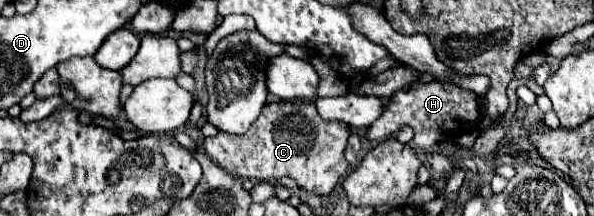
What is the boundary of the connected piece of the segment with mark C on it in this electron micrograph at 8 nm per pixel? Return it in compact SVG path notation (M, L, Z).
M270 102L262 108L260 118L246 134L236 136L218 132L214 138L204 140L204 152L232 176L258 182L288 176L296 180L302 190L316 196L328 196L348 172L348 162L344 158L348 136L350 126L342 122L324 122L312 102Z

